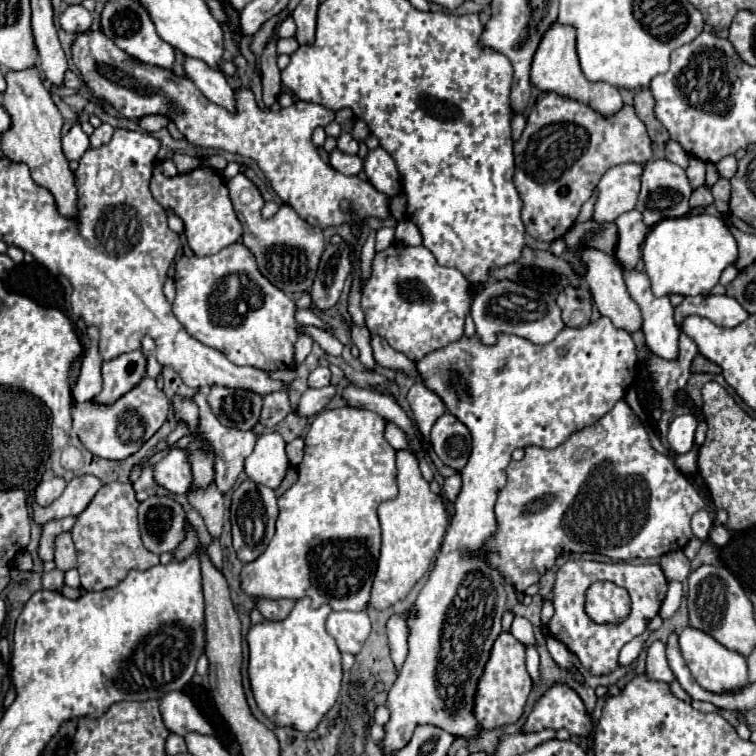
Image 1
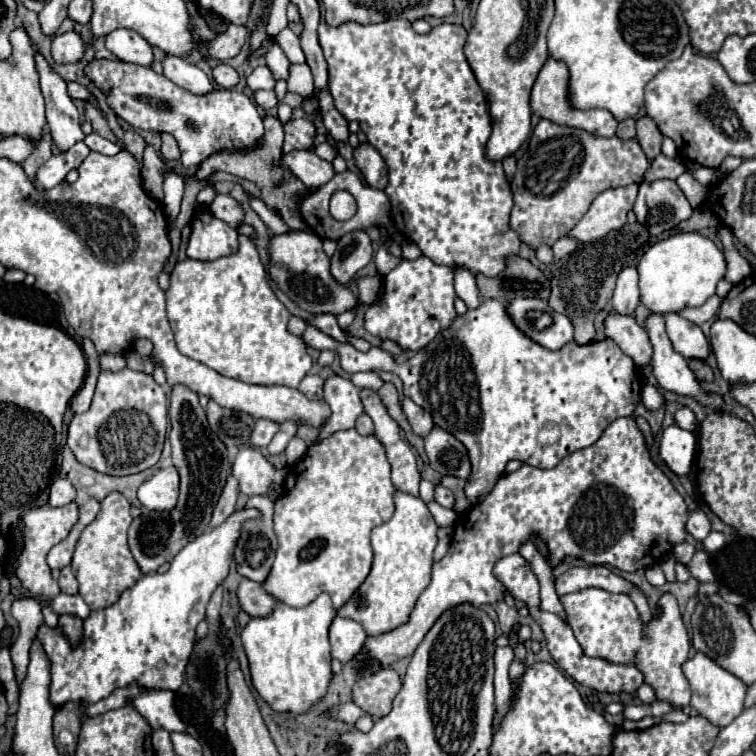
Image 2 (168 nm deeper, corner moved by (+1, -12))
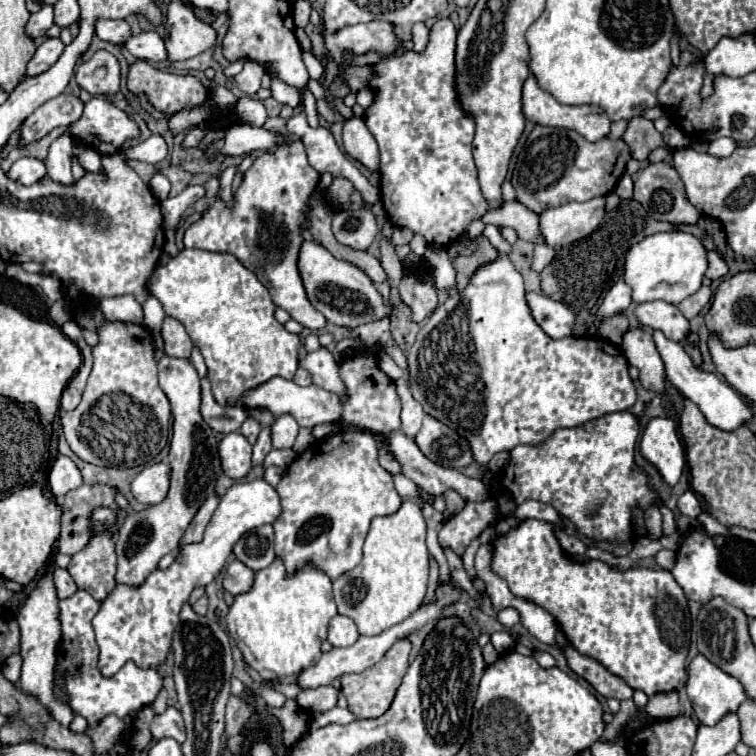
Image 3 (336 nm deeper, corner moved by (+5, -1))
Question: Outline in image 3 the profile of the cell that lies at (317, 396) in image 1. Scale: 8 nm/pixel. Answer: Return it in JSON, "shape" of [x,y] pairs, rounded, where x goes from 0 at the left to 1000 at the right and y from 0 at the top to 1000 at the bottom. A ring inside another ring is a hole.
{"shape":[[[351,565],[351,567],[343,573],[340,586],[335,589],[335,618],[337,618],[337,615],[345,615],[348,607],[351,607],[351,602],[353,602],[358,594],[361,594],[361,589],[358,589],[358,583],[356,583],[356,565]]]}

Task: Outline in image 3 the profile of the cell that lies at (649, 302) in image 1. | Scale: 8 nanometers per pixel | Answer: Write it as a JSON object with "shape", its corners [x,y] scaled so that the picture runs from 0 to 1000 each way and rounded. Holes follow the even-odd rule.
{"shape":[[[866,438],[864,448],[866,448],[869,464],[874,467],[874,475],[880,480],[882,501],[903,520],[903,525],[914,528],[927,541],[927,546],[933,549],[938,562],[943,562],[943,565],[948,565],[954,570],[972,570],[975,565],[985,562],[996,552],[996,541],[991,538],[991,533],[967,509],[962,509],[959,504],[948,501],[948,496],[922,488],[917,483],[914,472],[903,464],[901,454],[893,454],[893,451],[882,448],[874,438]]]}

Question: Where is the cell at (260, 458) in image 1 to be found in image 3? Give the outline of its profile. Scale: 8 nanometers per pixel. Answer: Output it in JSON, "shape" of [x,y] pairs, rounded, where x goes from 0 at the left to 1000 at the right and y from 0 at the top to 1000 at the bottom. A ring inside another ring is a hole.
{"shape":[[[303,573],[290,583],[292,620],[306,634],[319,634],[332,623],[332,589],[316,573]]]}

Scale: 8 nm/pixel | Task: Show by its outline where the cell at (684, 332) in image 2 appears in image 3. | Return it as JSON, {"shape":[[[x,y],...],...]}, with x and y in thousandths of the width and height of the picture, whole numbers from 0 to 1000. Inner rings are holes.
{"shape":[[[880,398],[845,401],[837,409],[837,417],[843,419],[848,433],[872,435],[888,451],[903,451],[911,440],[911,425],[903,419],[903,414],[893,403]]]}

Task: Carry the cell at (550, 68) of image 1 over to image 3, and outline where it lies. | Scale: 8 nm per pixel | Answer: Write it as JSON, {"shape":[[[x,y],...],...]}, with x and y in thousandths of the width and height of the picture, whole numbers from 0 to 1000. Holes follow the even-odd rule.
{"shape":[[[700,102],[692,112],[692,152],[694,157],[721,165],[721,168],[742,168],[742,171],[758,171],[769,176],[776,187],[795,187],[806,176],[806,155],[800,152],[798,144],[784,142],[784,139],[742,139],[734,134],[734,128],[718,118],[713,118],[710,107]]]}

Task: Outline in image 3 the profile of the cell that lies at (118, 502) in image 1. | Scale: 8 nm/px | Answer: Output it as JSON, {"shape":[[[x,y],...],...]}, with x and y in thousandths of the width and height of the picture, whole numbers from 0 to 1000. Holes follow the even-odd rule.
{"shape":[[[126,673],[123,679],[123,710],[118,716],[118,721],[107,729],[99,731],[89,755],[97,763],[97,769],[102,771],[104,779],[120,784],[128,795],[136,795],[149,779],[152,779],[152,750],[155,750],[155,737],[152,737],[152,716],[149,716],[149,705],[142,702],[142,697],[149,692],[149,676],[147,673]]]}

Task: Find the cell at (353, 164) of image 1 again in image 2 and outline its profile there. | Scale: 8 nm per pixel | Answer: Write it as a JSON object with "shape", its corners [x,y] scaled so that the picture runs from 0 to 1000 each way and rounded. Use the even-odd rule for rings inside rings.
{"shape":[[[398,198],[398,201],[382,201],[380,206],[372,206],[372,214],[409,249],[419,249],[430,241],[435,241],[443,233],[440,217],[433,212],[425,212],[417,201],[411,198]]]}

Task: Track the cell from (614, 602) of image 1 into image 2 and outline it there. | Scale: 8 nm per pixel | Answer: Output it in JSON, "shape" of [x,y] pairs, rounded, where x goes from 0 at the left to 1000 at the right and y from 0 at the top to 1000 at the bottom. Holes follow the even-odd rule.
{"shape":[[[774,778],[753,788],[742,788],[742,796],[753,828],[758,831],[761,844],[776,868],[790,868],[821,878],[840,876],[851,886],[853,902],[866,910],[869,923],[888,929],[893,937],[911,934],[914,910],[901,889],[901,876],[911,870],[911,841],[890,786],[880,786],[874,791],[877,812],[864,817],[858,828],[848,825],[845,810],[829,786],[808,786],[792,778]]]}

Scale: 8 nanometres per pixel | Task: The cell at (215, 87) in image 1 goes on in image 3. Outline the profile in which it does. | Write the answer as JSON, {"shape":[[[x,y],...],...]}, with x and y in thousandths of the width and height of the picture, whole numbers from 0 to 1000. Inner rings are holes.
{"shape":[[[187,41],[163,54],[163,62],[187,81],[218,81],[218,57],[208,41]]]}

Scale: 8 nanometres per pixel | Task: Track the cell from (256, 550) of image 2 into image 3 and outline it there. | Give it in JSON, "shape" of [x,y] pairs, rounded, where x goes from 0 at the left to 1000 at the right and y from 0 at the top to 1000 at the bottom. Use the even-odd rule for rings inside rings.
{"shape":[[[348,694],[343,700],[335,700],[335,702],[324,705],[313,716],[313,721],[308,724],[308,731],[329,753],[335,753],[335,755],[351,753],[351,747],[358,747],[358,742],[364,737],[361,697],[358,694]]]}

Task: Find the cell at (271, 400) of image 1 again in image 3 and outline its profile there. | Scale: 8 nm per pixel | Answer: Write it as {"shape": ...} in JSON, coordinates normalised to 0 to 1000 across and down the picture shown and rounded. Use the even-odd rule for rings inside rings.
{"shape":[[[327,552],[324,560],[321,560],[319,567],[316,567],[316,573],[319,573],[319,575],[321,575],[332,589],[340,583],[343,570],[345,570],[345,565],[343,565],[343,560],[340,560],[335,552]]]}

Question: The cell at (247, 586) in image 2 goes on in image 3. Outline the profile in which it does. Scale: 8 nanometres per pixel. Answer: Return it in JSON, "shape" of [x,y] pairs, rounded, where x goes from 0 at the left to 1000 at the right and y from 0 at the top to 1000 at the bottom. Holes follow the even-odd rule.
{"shape":[[[313,739],[306,742],[300,747],[300,758],[295,763],[298,782],[303,782],[306,787],[313,787],[313,784],[324,784],[324,779],[329,779],[329,774],[335,774],[335,755]]]}

